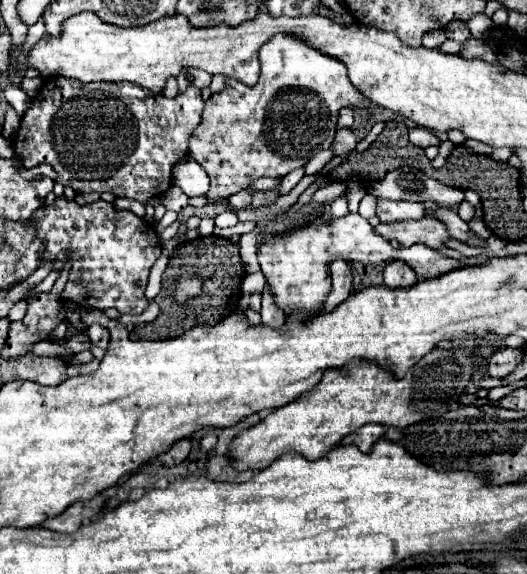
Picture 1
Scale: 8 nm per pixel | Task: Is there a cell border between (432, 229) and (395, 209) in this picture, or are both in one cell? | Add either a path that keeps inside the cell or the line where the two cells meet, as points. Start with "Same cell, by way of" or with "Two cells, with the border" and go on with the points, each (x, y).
Two cells, with the border (380, 222), (393, 223), (395, 221), (400, 220), (419, 220), (420, 218), (423, 218), (426, 215)

